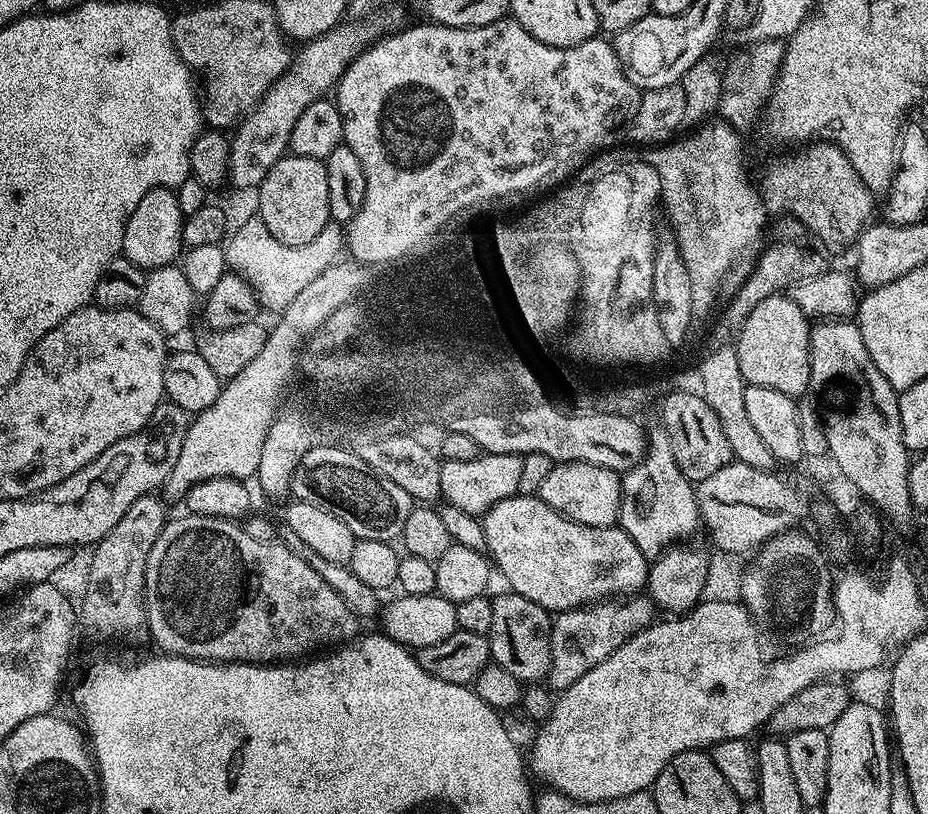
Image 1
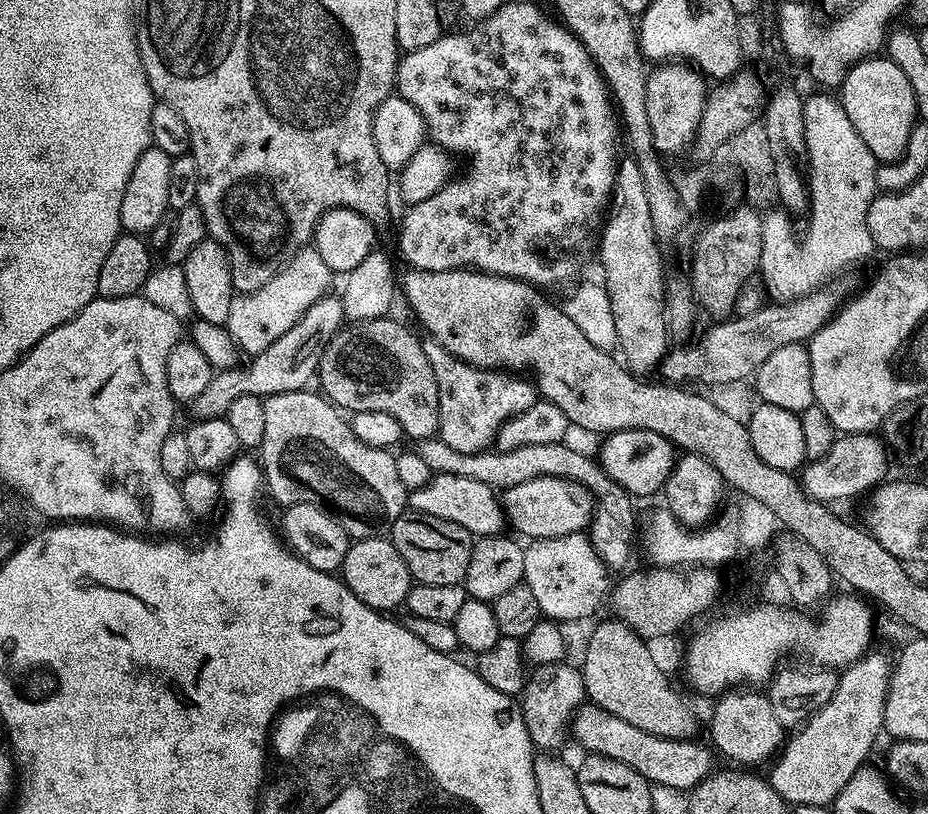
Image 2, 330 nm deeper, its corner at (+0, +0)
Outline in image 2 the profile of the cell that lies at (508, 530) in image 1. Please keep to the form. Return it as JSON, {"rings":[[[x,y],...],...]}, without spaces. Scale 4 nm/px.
{"rings":[[[458,474],[433,475],[423,487],[409,491],[407,507],[413,512],[434,514],[434,518],[446,518],[476,538],[499,536],[506,528],[502,500],[494,489],[486,486],[486,482],[474,482],[474,478]]]}

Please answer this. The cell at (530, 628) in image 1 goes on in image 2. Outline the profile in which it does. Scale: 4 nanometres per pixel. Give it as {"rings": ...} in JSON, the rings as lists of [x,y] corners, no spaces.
{"rings":[[[569,662],[541,664],[531,669],[524,681],[524,690],[518,697],[518,711],[530,734],[533,745],[540,750],[556,750],[566,740],[566,727],[571,716],[585,703],[584,673]]]}

